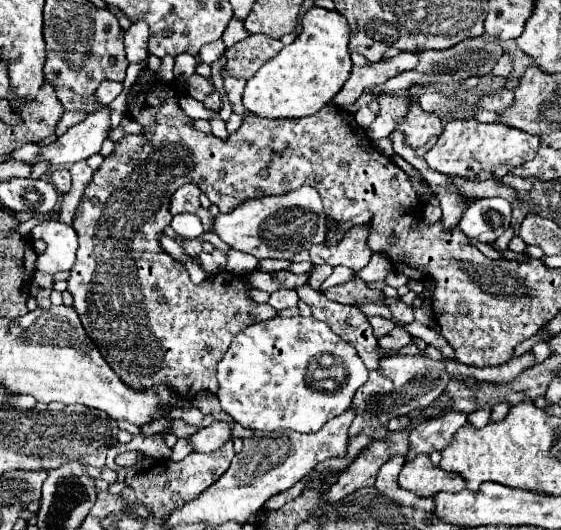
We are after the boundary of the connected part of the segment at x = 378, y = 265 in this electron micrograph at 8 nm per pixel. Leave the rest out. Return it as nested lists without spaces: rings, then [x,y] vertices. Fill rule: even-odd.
[[[374,254],[370,264],[358,272],[358,276],[366,282],[382,282],[392,270],[392,264],[390,264],[390,258],[386,254]]]

